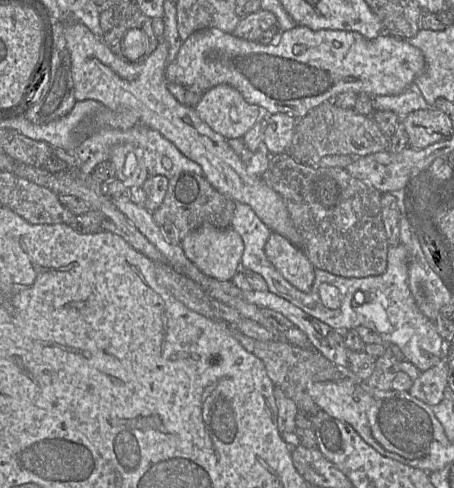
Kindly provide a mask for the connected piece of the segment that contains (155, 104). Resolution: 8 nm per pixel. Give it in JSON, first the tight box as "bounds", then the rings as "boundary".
{"bounds":[64,22,302,247],"boundary":[[[64,22],[64,36],[71,57],[71,74],[76,101],[96,100],[110,110],[128,110],[135,113],[139,123],[158,131],[171,141],[190,160],[203,169],[207,181],[220,193],[235,202],[249,205],[260,220],[271,230],[302,247],[302,235],[295,227],[288,208],[279,193],[261,177],[249,175],[246,164],[230,147],[227,139],[213,131],[196,113],[194,107],[181,104],[167,88],[165,69],[169,46],[159,39],[157,48],[147,59],[130,62],[117,55],[79,22]]]}

